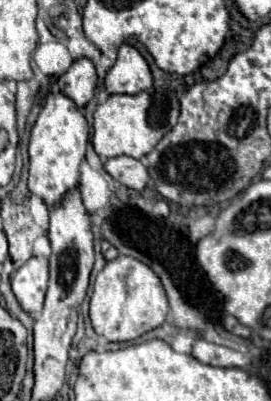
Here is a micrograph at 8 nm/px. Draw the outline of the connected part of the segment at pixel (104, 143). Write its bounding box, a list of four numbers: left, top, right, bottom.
[93,89,179,159]

